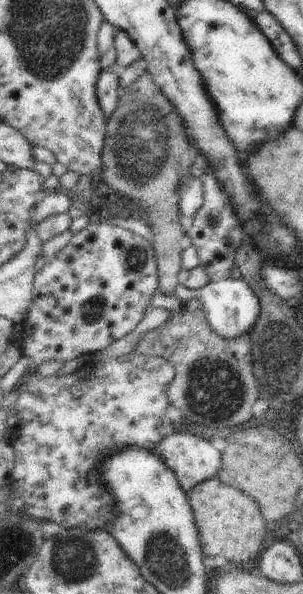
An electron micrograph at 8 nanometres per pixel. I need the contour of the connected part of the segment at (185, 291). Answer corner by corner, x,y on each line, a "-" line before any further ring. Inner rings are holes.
232,277
223,278
218,282
209,283
201,290
189,290
187,286
181,285
176,289
175,295
185,303
201,299
205,304
211,325
225,339
239,339
241,336
253,334
262,316
262,301
251,284
243,277
240,280

